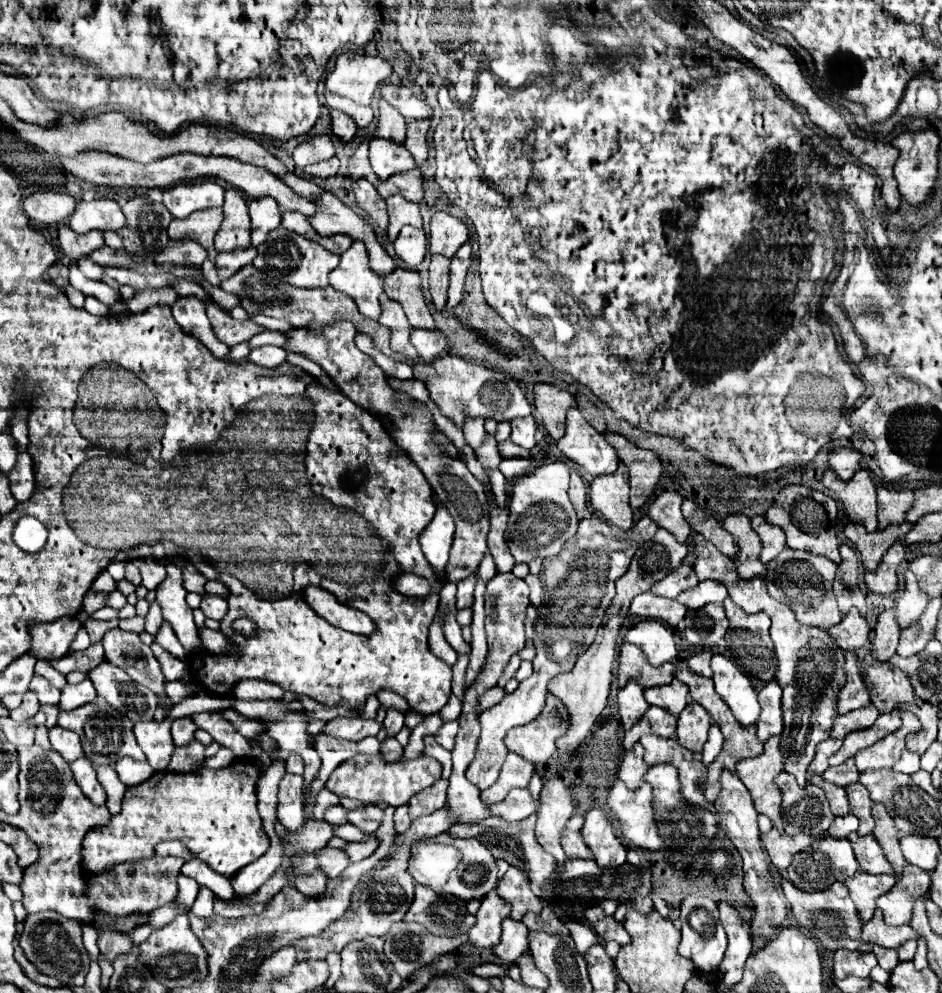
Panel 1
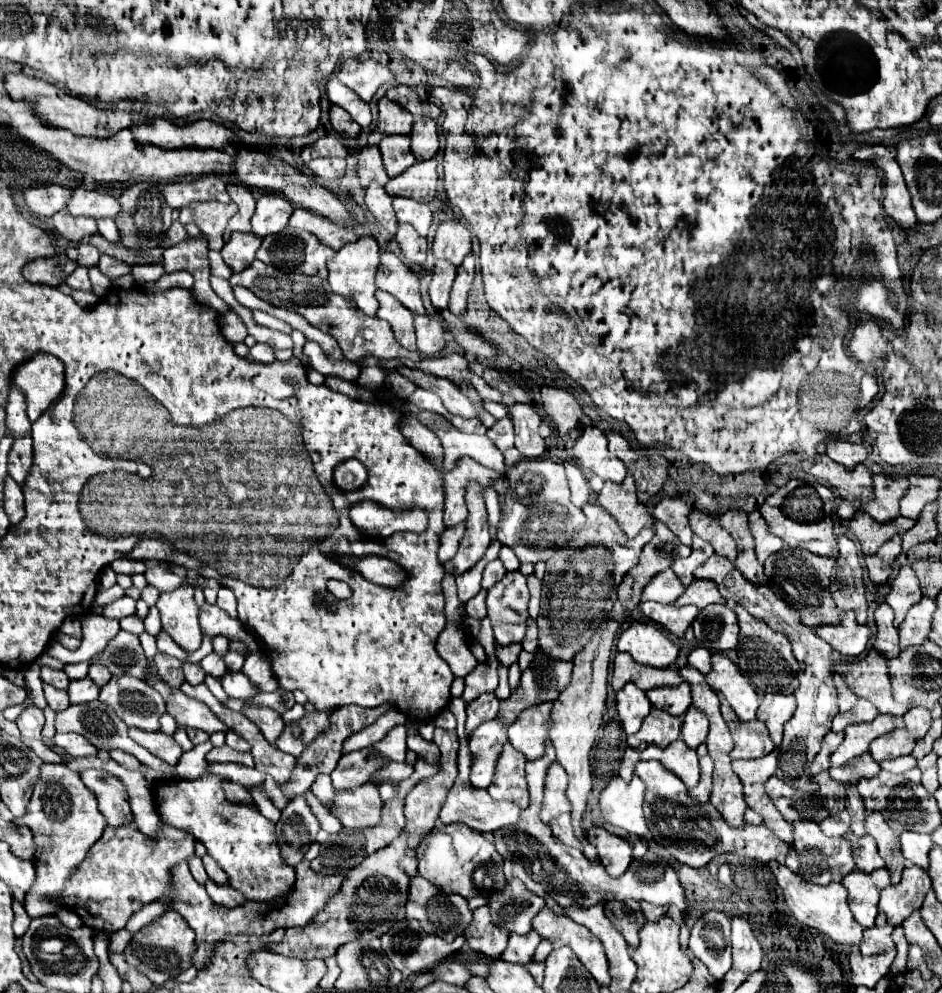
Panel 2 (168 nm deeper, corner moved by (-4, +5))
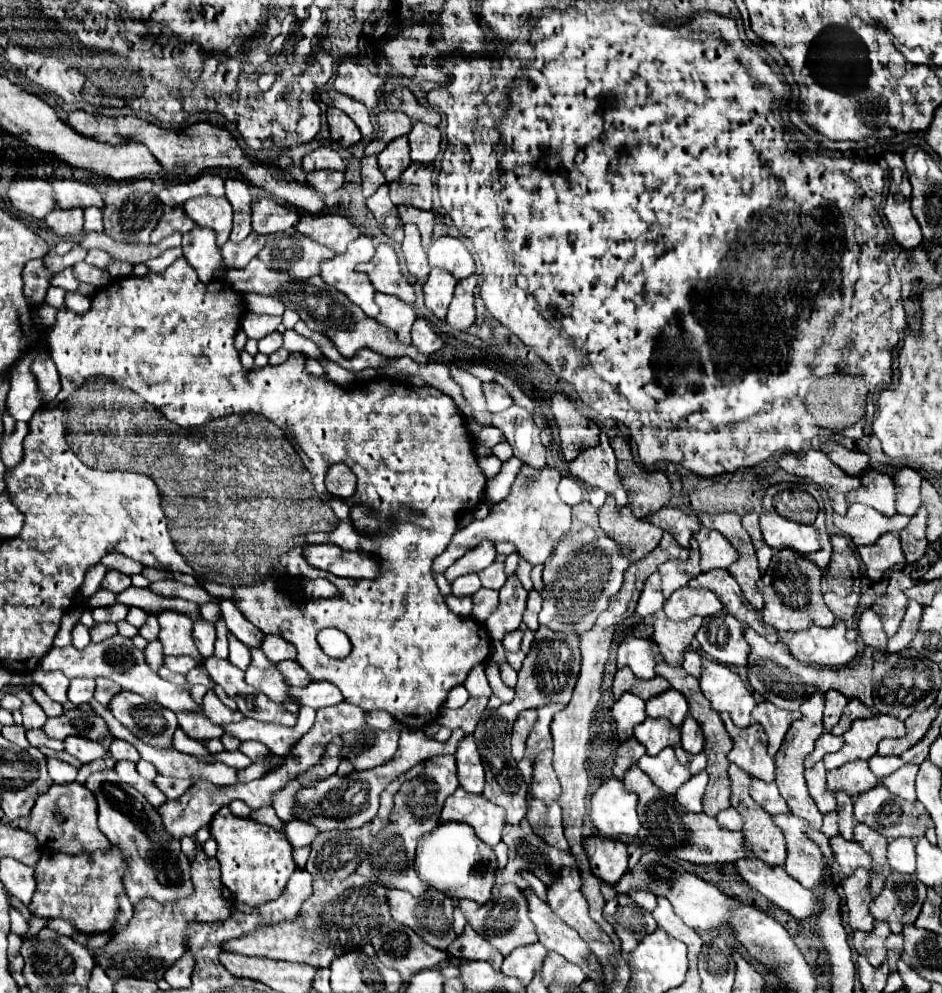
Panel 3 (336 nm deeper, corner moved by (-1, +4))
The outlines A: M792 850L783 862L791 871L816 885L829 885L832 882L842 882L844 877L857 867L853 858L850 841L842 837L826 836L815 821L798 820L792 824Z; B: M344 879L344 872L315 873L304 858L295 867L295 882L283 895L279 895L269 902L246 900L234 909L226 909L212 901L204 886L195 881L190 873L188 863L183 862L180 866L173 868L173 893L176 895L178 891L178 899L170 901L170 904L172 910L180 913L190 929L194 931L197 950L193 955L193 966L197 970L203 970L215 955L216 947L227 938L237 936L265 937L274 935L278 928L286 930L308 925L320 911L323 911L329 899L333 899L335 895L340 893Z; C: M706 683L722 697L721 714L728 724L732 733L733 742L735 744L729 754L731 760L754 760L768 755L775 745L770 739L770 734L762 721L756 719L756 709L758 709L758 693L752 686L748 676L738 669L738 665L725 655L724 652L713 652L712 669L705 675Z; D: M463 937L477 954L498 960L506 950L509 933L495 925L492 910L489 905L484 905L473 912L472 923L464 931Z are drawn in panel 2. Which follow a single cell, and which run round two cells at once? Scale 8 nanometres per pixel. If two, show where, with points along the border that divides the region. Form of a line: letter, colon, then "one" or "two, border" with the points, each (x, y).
A: one
B: one
C: two, border (722, 700), (742, 720), (755, 719)
D: one

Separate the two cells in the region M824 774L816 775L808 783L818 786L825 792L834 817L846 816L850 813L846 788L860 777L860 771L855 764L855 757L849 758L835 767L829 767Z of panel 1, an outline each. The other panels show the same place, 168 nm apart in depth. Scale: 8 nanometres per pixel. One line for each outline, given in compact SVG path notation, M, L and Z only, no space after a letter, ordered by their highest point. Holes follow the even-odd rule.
M855 757L849 758L844 761L843 764L840 764L835 767L827 768L822 774L822 778L826 780L826 782L835 784L836 786L840 786L843 788L847 788L850 784L855 784L855 782L860 777L860 771L855 764Z
M820 775L814 776L808 783L814 786L817 785L825 792L834 817L846 816L846 814L850 813L850 805L847 800L845 788L826 782Z

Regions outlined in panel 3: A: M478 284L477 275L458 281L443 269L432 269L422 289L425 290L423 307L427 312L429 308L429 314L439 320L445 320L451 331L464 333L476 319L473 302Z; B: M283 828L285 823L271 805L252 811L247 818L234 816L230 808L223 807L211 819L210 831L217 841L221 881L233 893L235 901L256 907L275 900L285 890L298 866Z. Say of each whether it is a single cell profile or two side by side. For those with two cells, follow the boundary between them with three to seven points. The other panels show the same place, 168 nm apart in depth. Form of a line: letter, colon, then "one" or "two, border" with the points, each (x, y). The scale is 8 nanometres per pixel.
A: two, border (458, 281), (448, 303), (445, 314), (446, 320)
B: two, border (248, 817), (265, 823), (282, 831)

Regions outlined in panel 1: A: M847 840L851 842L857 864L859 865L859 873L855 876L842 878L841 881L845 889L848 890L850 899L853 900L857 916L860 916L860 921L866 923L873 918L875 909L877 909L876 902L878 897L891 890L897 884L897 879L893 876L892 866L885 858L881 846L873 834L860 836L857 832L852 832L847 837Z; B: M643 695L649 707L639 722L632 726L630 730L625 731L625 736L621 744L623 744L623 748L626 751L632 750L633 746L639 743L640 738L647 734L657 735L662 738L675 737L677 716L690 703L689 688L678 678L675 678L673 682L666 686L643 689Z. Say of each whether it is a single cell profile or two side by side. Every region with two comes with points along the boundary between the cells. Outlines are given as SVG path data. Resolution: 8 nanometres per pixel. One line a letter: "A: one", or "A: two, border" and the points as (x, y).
A: two, border (859, 871), (876, 874), (892, 875)
B: two, border (649, 705), (657, 705), (676, 717)

